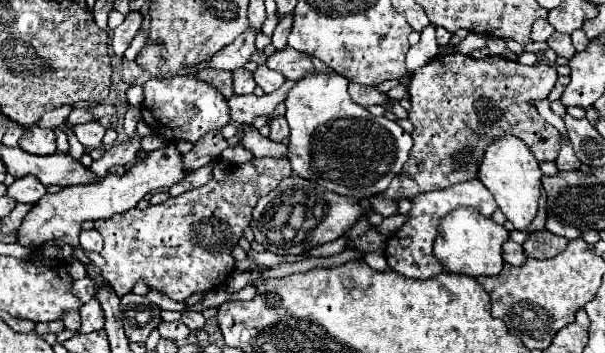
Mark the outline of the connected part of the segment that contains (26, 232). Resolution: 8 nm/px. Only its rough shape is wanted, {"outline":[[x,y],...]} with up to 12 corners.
{"outline":[[173,144],[127,174],[65,186],[19,226],[21,246],[79,246],[85,220],[111,218],[185,178]]}

